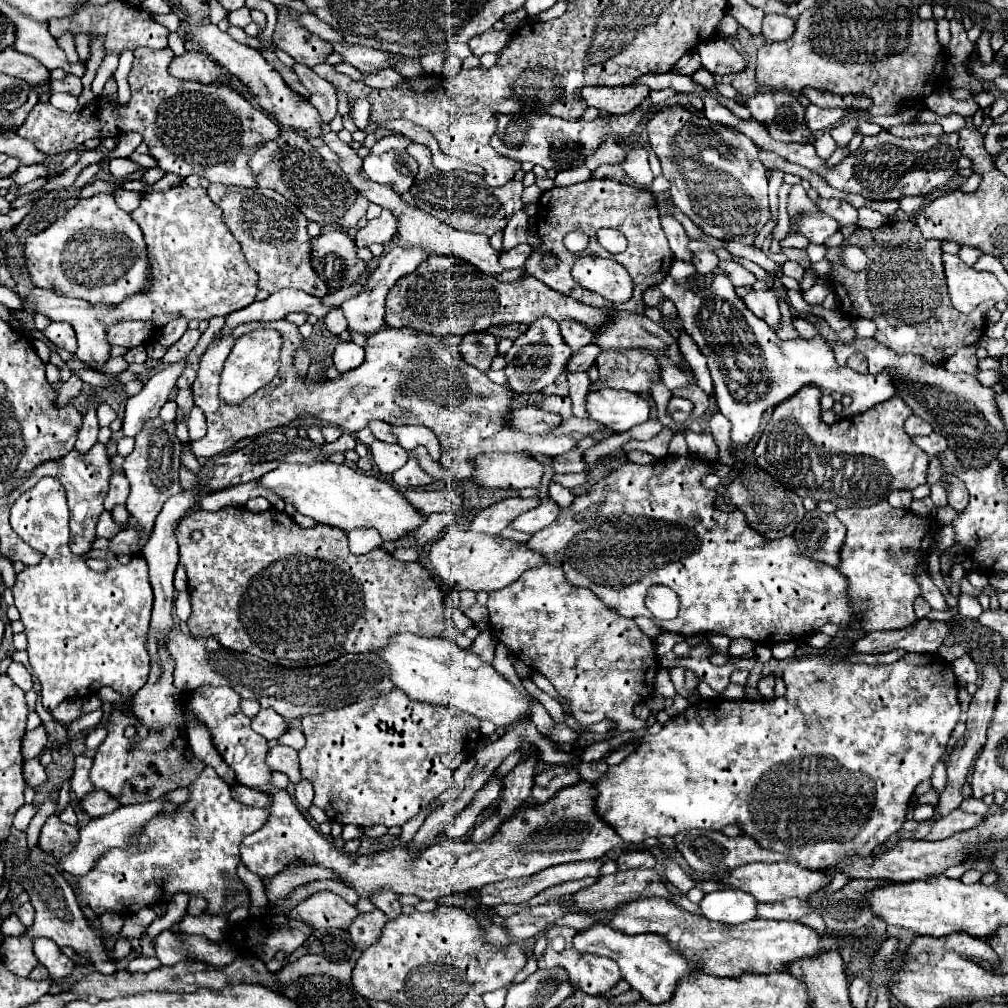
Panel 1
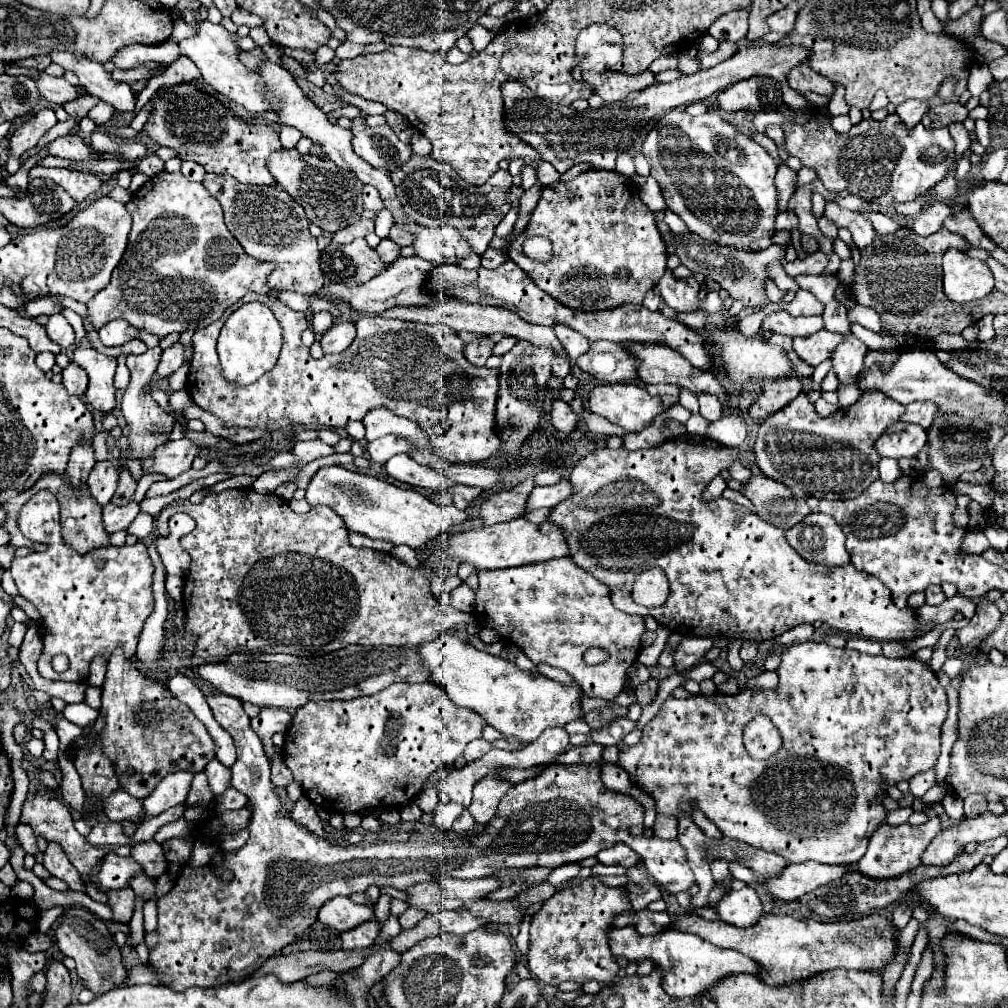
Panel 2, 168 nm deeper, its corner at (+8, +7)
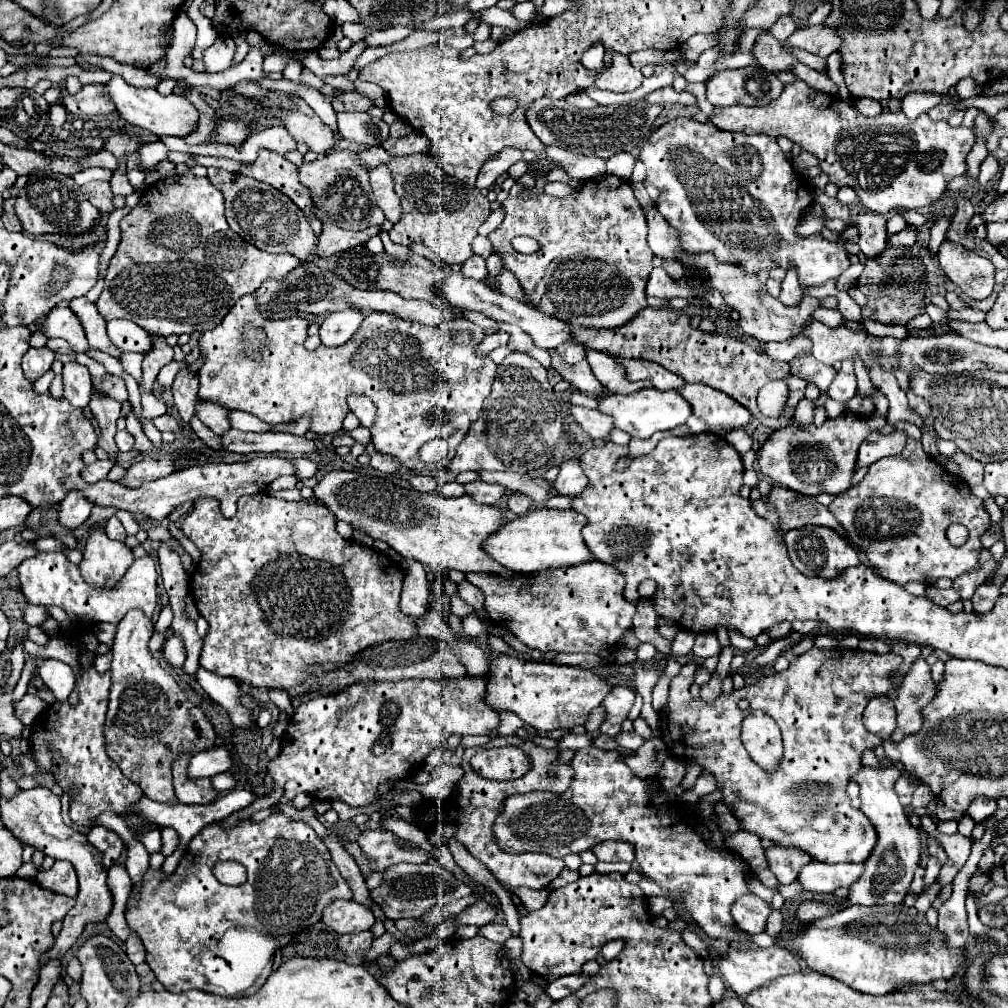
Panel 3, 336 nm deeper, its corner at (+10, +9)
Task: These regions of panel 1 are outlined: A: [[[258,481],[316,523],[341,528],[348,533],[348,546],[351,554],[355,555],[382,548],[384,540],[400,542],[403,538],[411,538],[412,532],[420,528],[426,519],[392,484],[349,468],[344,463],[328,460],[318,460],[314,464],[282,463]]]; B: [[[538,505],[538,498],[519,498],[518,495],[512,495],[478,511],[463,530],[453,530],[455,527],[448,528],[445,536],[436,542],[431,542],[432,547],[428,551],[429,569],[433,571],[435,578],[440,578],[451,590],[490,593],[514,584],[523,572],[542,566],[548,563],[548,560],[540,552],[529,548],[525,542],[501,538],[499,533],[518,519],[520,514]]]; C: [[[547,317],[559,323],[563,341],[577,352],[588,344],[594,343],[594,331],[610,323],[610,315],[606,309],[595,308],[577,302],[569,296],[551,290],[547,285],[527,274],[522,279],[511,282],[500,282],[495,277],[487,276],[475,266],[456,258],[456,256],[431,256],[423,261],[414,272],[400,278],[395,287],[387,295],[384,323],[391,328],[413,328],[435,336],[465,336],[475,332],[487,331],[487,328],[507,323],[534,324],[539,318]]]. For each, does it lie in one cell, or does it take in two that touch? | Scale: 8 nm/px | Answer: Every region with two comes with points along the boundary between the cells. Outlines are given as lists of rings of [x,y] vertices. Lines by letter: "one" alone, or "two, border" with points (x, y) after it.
A: two, border (348, 533), (356, 528), (373, 528), (383, 540)
B: two, border (466, 527), (468, 530), (498, 535)
C: two, border (559, 323), (563, 319), (574, 319), (593, 331)

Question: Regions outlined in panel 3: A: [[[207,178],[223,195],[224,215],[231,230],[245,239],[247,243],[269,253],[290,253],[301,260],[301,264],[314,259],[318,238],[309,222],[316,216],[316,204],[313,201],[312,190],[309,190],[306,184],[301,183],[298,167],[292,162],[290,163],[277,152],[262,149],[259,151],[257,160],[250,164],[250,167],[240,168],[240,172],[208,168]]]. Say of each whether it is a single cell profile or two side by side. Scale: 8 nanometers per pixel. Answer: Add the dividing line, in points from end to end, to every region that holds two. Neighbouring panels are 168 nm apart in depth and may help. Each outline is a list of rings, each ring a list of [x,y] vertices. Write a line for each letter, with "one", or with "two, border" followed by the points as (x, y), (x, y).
A: two, border (239, 174), (245, 174), (274, 186), (310, 218)

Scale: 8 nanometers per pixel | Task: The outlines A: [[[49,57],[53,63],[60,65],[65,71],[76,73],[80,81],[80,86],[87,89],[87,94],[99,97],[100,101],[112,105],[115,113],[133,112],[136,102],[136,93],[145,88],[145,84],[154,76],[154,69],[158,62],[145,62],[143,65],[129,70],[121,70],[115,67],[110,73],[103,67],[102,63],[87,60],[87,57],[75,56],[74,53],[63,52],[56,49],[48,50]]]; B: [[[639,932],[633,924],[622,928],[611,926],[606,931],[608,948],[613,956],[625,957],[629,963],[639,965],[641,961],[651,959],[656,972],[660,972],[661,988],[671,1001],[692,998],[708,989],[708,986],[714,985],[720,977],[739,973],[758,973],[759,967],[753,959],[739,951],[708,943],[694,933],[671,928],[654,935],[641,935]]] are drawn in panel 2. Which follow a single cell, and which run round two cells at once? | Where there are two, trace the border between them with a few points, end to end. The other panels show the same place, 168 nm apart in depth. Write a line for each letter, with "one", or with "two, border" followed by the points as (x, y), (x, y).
A: two, border (111, 73), (115, 80), (126, 82), (135, 93)
B: one

